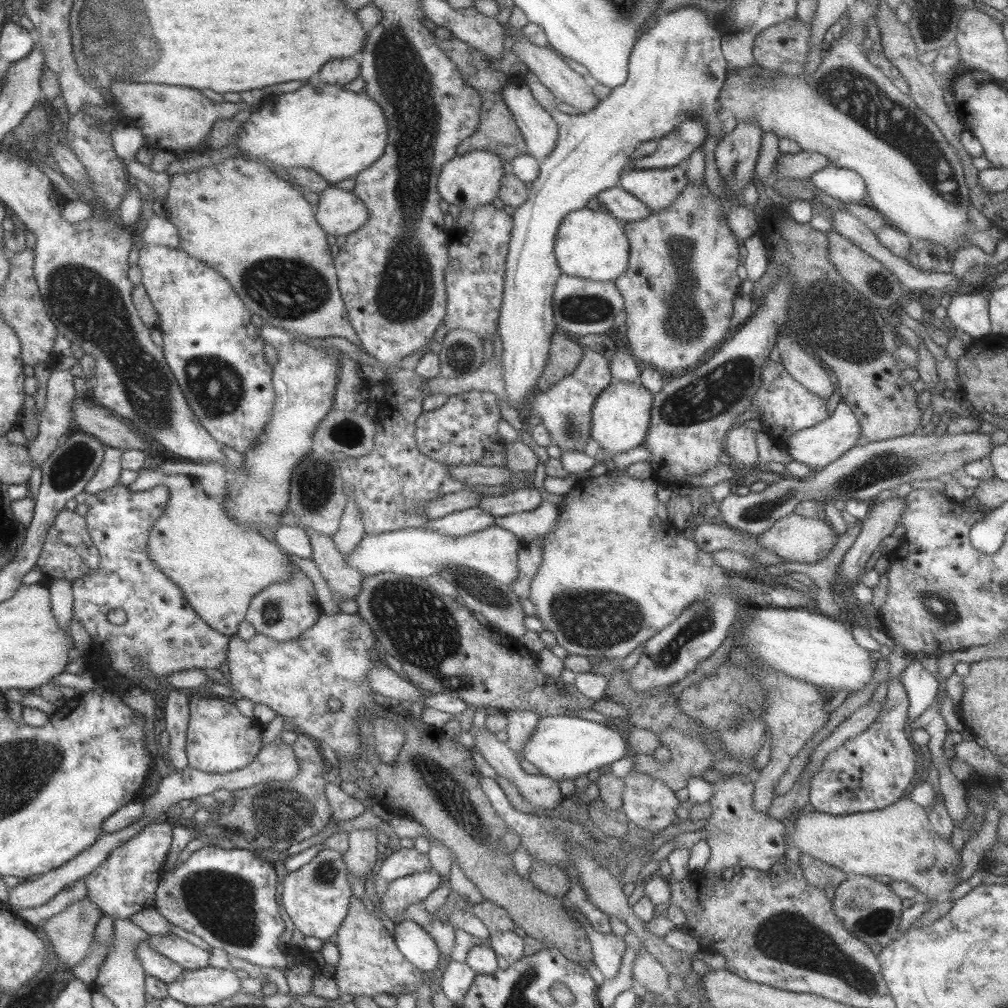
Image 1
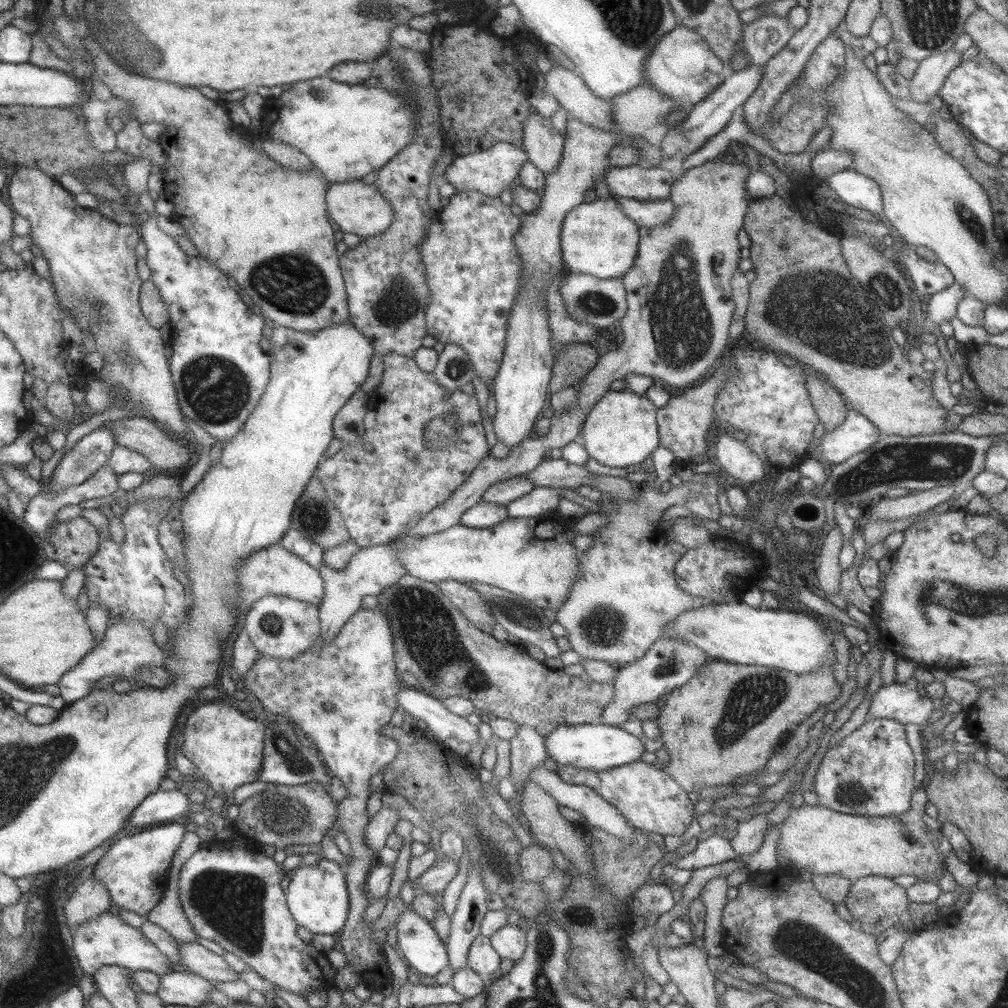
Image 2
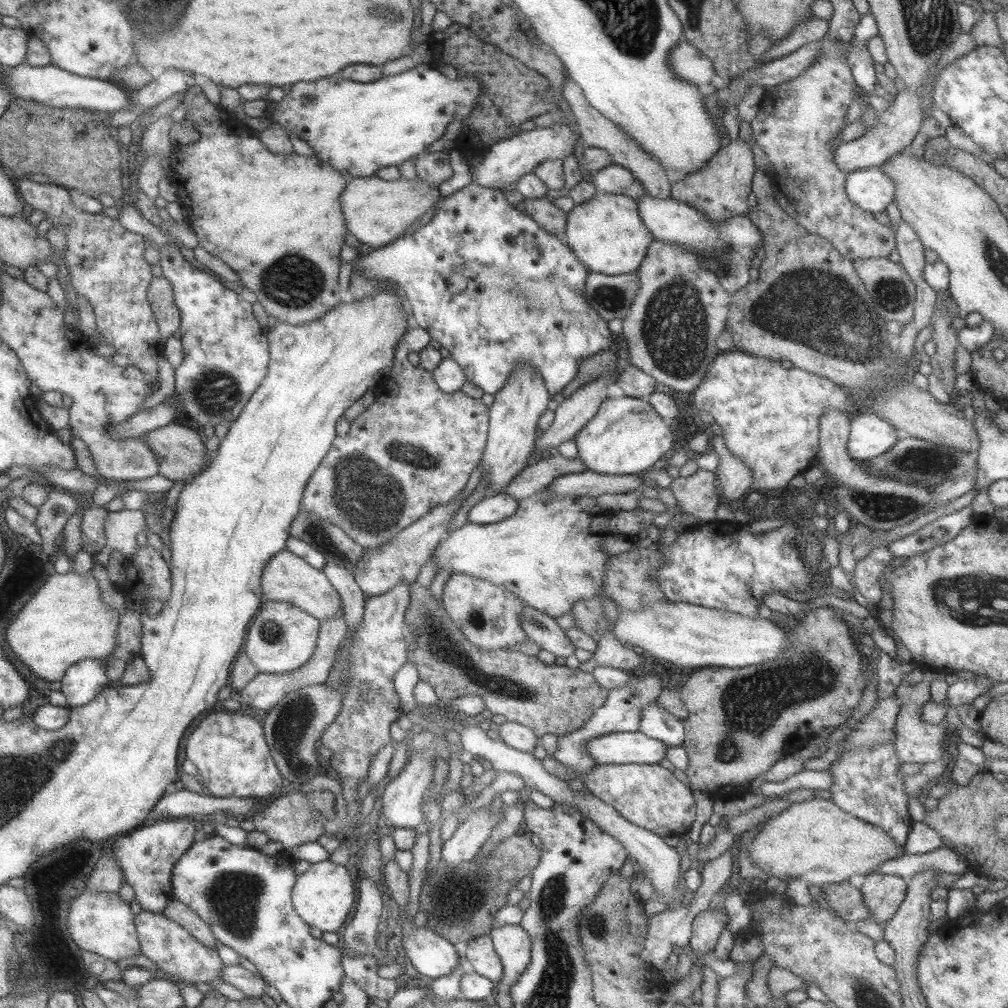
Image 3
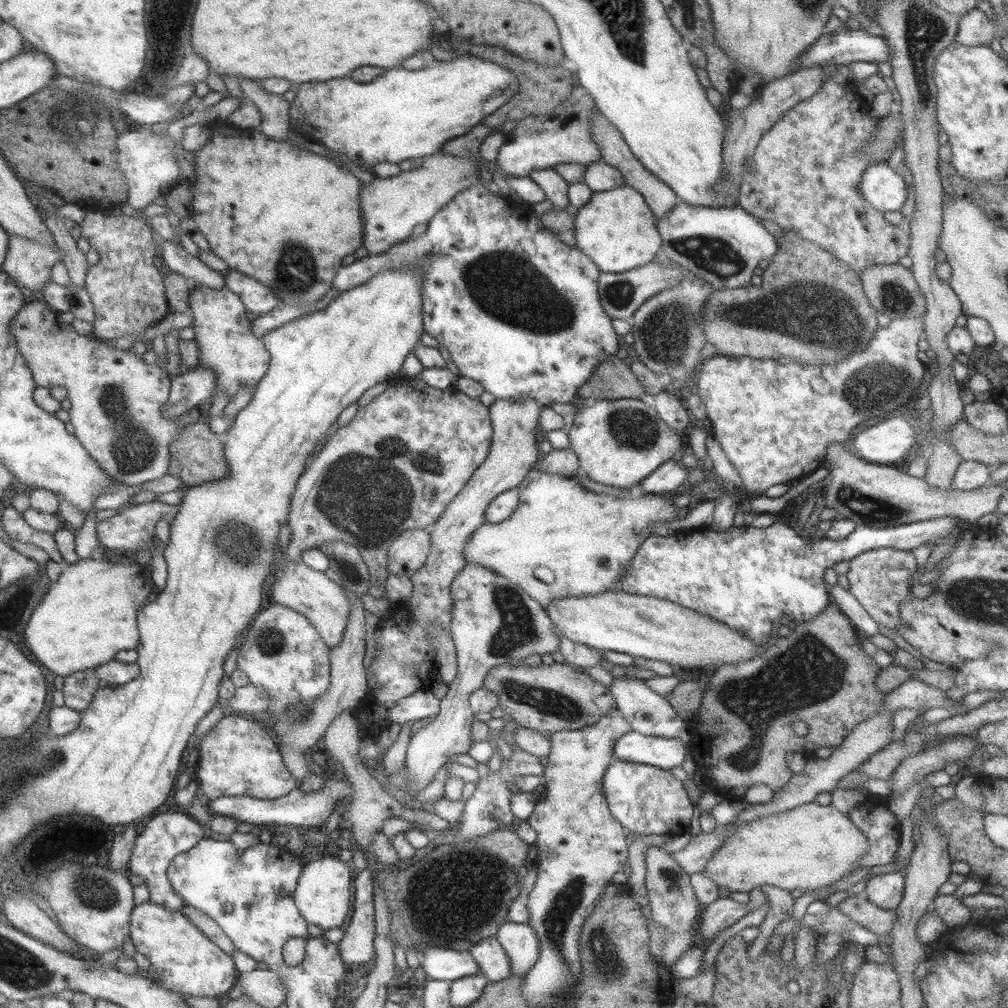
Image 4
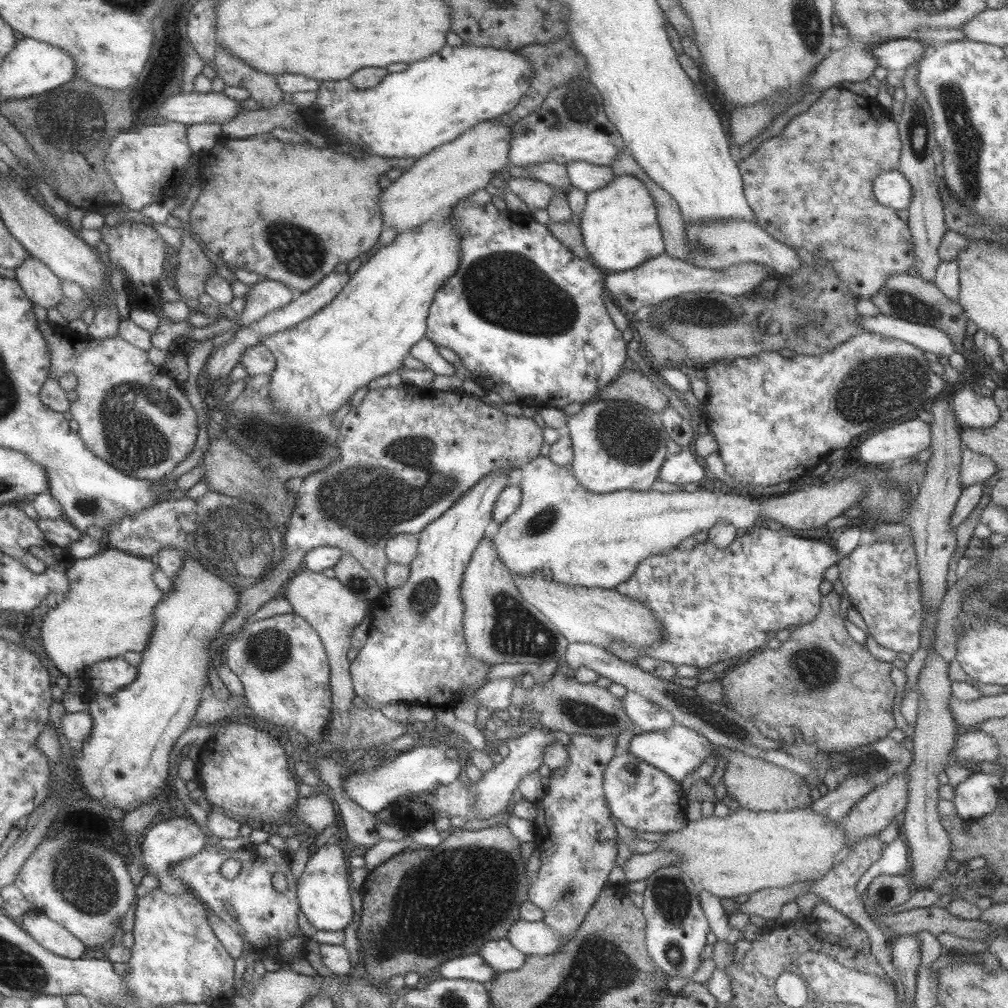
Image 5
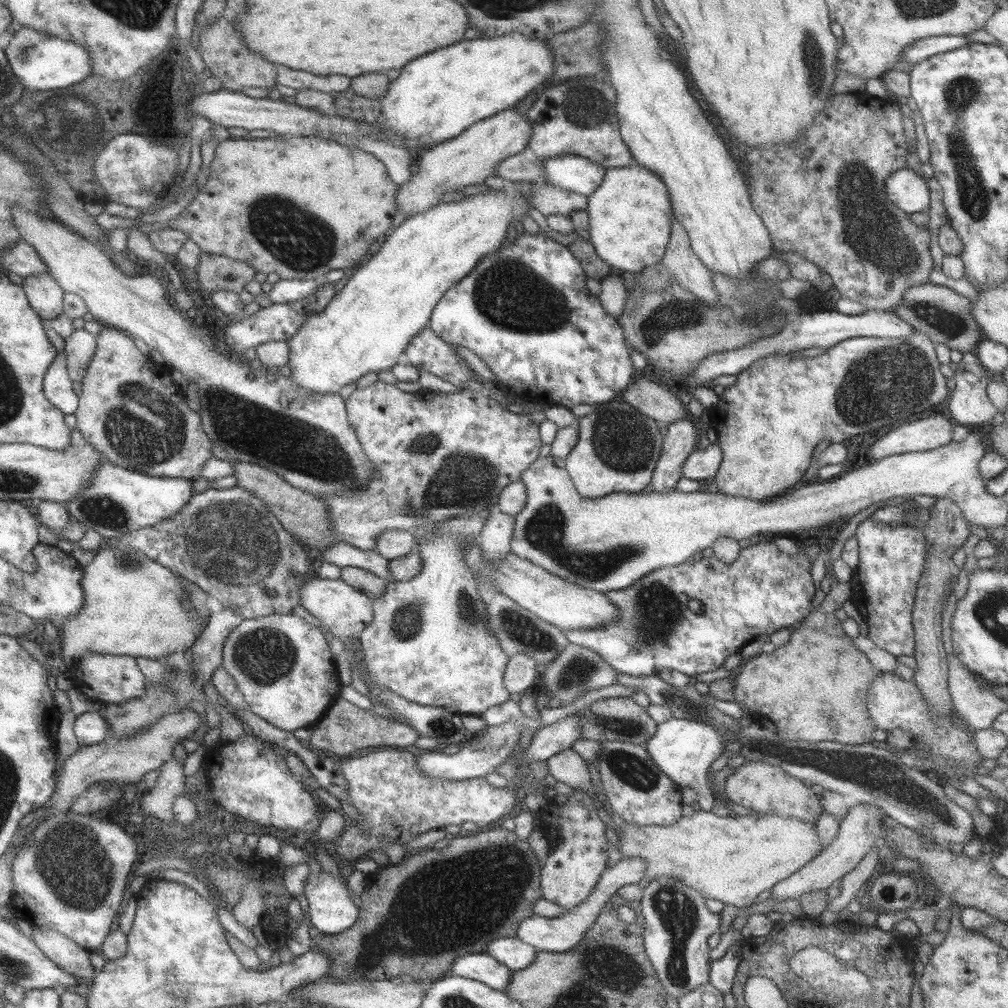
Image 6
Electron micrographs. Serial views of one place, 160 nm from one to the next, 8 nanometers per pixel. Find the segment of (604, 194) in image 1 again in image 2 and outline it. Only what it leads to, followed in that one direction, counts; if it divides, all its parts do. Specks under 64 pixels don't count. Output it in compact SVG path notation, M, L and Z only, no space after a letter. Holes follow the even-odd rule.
M613 196L621 212L638 227L654 227L660 225L673 214L674 206L671 200L637 200Z

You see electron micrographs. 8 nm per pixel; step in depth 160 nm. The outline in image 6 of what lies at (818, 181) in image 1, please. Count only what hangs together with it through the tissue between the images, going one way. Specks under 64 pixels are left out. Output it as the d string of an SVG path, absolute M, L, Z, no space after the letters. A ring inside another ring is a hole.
M907 168L885 178L884 191L890 202L907 214L925 211L929 206L927 180Z

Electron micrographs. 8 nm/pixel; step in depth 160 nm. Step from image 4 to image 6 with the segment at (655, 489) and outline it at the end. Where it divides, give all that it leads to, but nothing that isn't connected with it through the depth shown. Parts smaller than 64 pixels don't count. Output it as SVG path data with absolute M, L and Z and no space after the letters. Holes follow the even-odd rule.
M711 442L704 451L695 449L680 466L680 473L683 478L691 480L703 480L711 478L720 465L722 456L717 442Z

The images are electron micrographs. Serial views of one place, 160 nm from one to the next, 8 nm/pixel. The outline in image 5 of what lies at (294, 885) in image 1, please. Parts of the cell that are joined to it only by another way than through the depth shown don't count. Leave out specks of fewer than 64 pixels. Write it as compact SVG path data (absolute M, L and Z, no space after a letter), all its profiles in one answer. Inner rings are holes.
M340 837L327 841L316 852L311 853L303 872L296 880L298 910L317 930L341 931L353 919L351 885L347 882L347 871L350 868L345 864L343 848Z

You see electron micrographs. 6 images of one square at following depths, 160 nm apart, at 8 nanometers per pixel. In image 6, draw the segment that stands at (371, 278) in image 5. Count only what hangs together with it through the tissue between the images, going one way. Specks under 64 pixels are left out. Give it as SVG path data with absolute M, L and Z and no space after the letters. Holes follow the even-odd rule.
M506 186L504 189L488 193L465 196L461 201L439 203L425 212L400 218L387 235L381 239L371 256L363 261L343 286L337 296L320 312L312 314L301 328L287 340L290 379L315 394L335 394L345 384L356 382L367 372L378 373L390 370L411 338L428 327L430 312L441 296L473 268L473 265L486 254L495 252L505 240L505 230L512 225L512 219L527 215L528 204L522 198L520 188Z

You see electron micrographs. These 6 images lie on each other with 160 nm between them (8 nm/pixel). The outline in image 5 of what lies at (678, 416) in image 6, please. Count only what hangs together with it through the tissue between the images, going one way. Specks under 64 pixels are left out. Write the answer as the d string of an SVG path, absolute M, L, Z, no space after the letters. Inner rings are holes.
M636 368L619 369L618 375L596 392L595 399L600 398L634 402L648 408L656 416L664 406L669 405L667 397Z

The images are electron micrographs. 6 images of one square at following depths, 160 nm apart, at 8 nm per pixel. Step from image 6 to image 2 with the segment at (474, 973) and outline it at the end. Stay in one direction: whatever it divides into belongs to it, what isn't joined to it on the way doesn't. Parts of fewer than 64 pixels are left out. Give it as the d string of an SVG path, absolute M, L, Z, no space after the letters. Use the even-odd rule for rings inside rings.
M405 904L405 911L396 920L396 944L411 968L435 977L448 964L445 945L432 923L417 916L409 906L411 904Z

